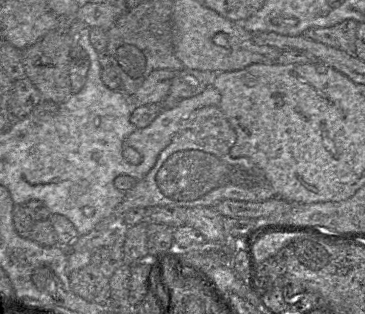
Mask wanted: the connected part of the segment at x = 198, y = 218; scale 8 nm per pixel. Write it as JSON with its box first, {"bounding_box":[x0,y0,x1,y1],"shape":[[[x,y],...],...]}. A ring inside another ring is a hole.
{"bounding_box":[187,207,225,241],"shape":[[[213,207],[187,208],[187,223],[198,230],[206,241],[225,241],[224,224],[225,217]]]}

